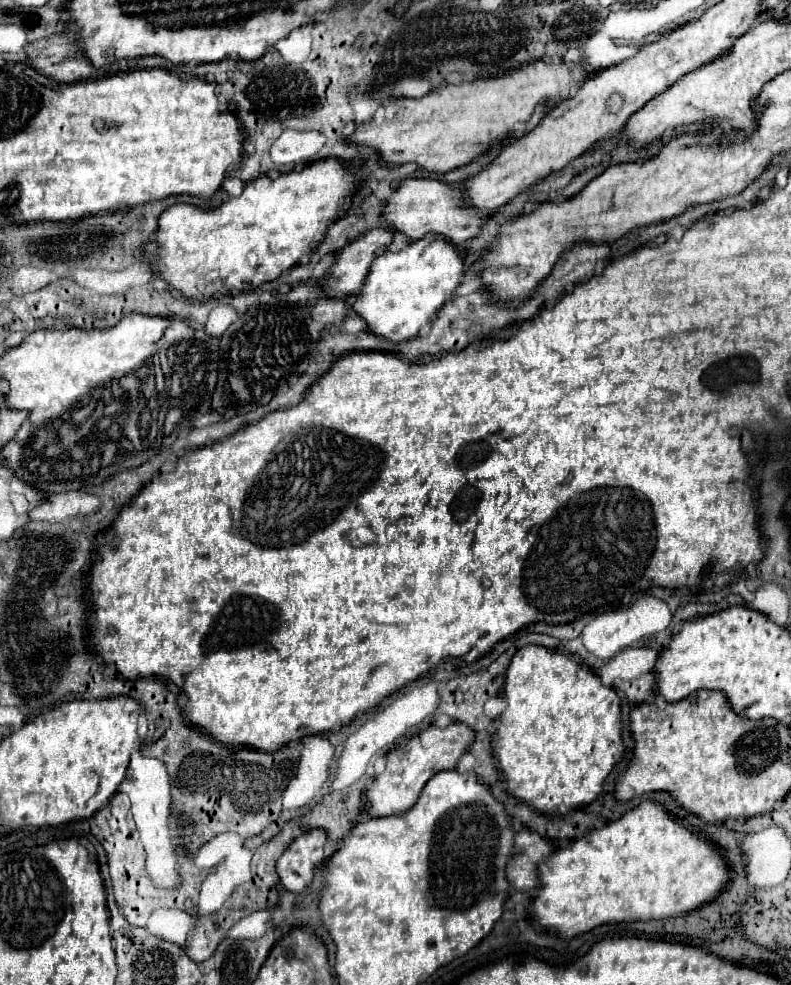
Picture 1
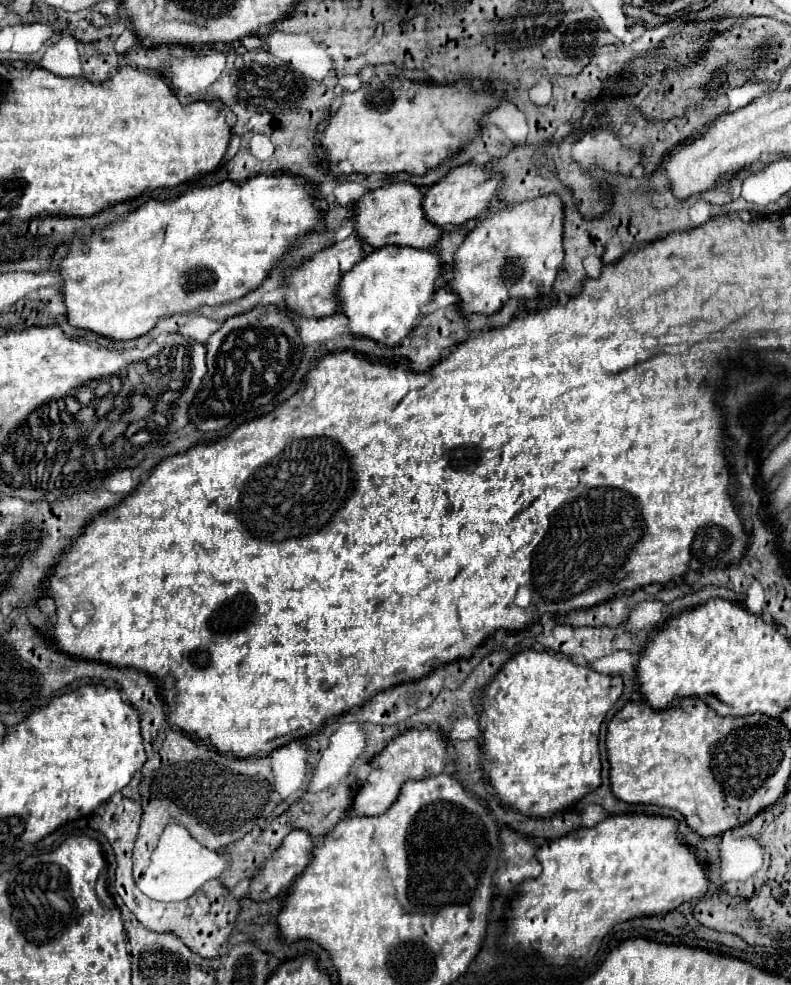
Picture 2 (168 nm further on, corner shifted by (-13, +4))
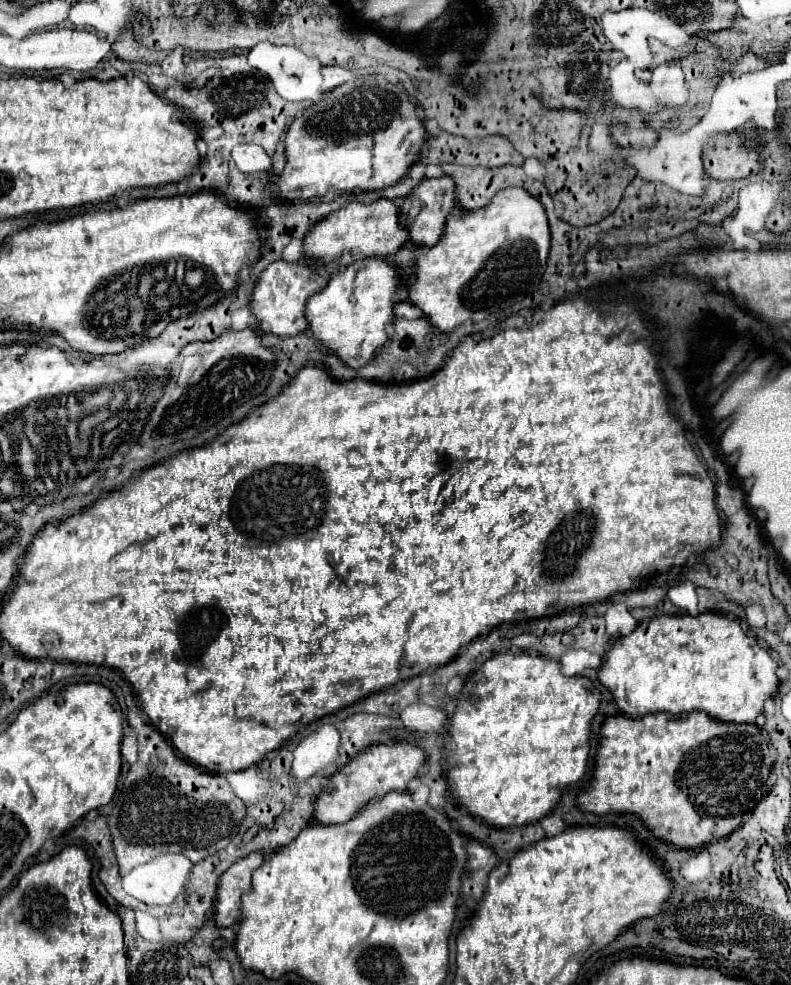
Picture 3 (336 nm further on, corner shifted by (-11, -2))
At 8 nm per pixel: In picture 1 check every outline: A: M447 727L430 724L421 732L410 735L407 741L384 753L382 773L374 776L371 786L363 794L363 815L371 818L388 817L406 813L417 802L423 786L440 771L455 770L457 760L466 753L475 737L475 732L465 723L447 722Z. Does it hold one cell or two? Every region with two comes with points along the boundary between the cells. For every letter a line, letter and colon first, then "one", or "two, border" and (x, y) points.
A: one

